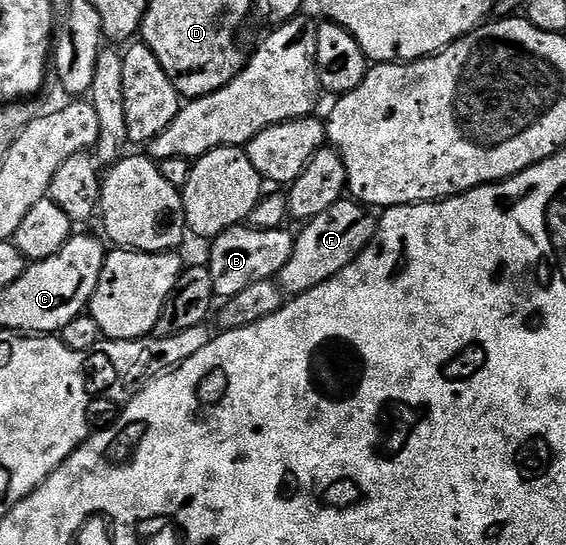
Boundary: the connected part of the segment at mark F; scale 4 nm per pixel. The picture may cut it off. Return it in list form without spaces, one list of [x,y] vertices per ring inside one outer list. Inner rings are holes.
[[[343,198],[332,209],[324,209],[320,217],[309,220],[302,232],[297,232],[294,252],[288,257],[288,265],[280,269],[276,282],[287,296],[302,295],[308,289],[316,289],[324,281],[336,277],[352,260],[358,258],[372,241],[376,226],[375,216],[363,204],[353,198]]]

